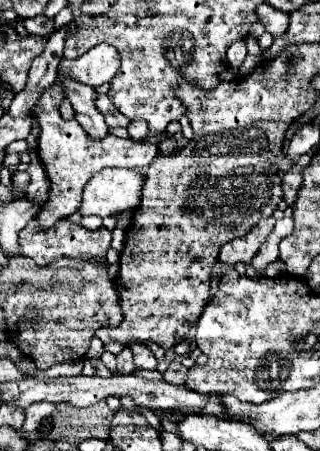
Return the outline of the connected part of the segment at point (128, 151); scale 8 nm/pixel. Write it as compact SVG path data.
M56 82L50 86L38 100L36 106L36 120L40 122L40 138L38 138L38 156L50 180L50 196L48 202L42 206L40 214L36 216L40 228L50 228L54 220L68 218L70 214L78 212L82 204L82 188L102 168L144 168L156 156L158 148L152 144L140 144L134 140L122 140L112 134L106 134L102 140L90 140L86 130L76 120L66 120L58 112L58 104L64 100L62 84Z

